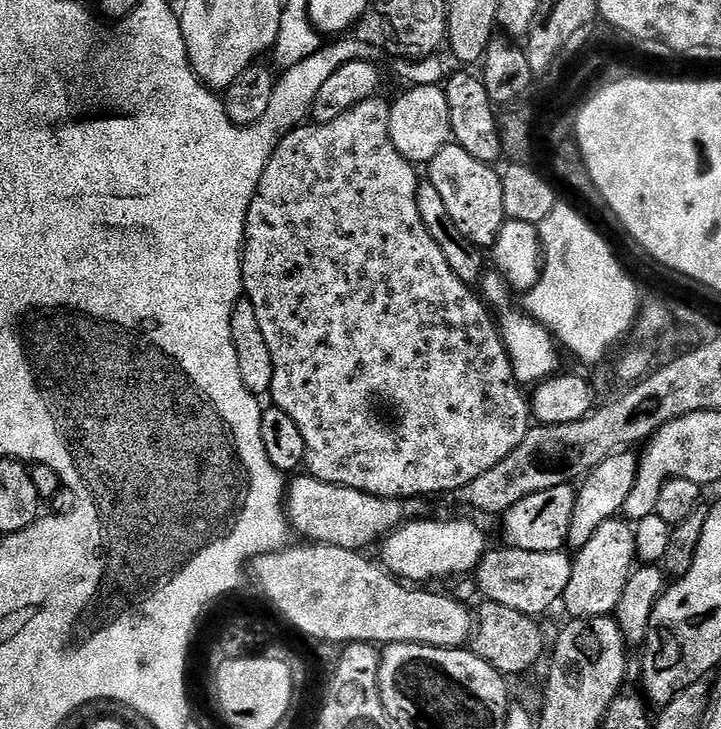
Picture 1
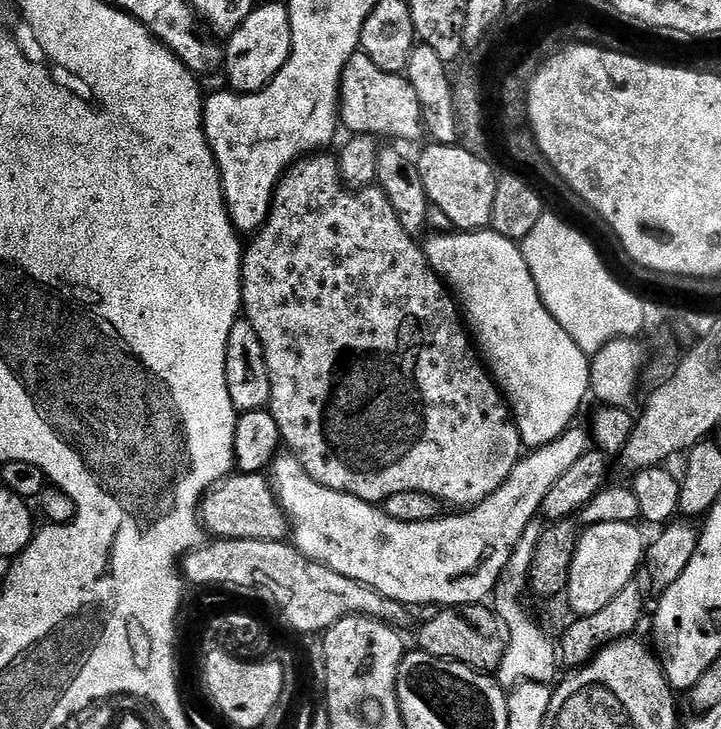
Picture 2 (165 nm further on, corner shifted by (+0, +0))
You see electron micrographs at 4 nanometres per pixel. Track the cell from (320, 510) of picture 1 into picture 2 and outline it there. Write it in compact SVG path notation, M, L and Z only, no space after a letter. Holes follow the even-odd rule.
M260 474L229 475L200 501L198 515L201 525L213 537L221 540L258 540L262 536L259 528L263 524L268 528L278 527L280 520L282 524L282 513L270 489L269 481Z

